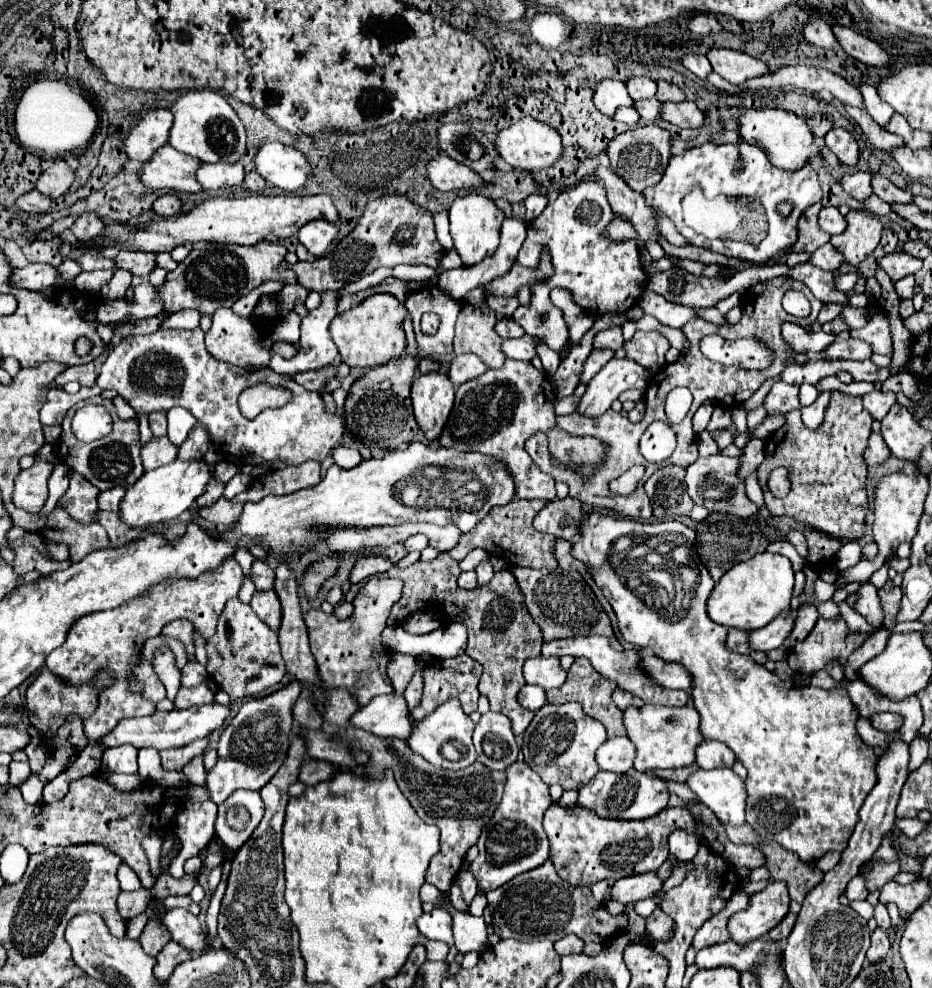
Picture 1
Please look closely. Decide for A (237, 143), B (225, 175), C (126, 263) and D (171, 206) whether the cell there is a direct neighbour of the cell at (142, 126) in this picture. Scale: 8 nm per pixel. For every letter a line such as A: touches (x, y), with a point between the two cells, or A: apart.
A: touches (171, 125)
B: apart
C: apart
D: apart

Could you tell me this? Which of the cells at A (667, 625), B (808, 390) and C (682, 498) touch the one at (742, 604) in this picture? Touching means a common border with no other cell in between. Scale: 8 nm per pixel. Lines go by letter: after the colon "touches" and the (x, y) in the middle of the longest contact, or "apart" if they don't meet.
A: touches (706, 610)
B: apart
C: apart

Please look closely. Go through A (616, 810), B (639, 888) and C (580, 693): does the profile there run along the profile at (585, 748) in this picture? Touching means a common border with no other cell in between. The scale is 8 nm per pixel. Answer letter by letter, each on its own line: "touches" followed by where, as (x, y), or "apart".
A: touches (589, 780)
B: apart
C: touches (583, 711)

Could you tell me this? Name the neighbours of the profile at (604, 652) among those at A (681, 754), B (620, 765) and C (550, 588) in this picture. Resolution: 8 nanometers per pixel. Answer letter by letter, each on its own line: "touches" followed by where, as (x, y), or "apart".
A: touches (667, 705)
B: apart
C: touches (587, 635)

